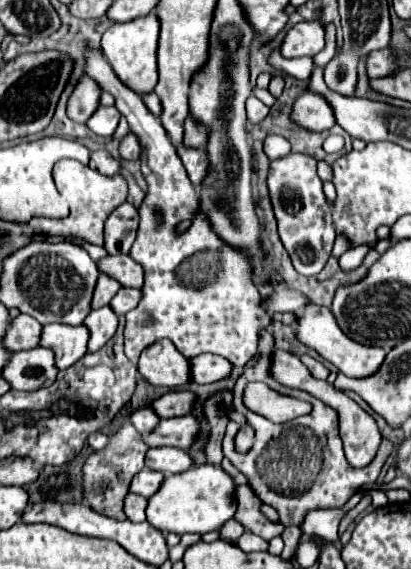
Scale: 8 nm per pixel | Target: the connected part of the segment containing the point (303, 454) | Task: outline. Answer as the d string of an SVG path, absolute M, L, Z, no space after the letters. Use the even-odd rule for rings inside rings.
M263 330L259 338L259 362L251 368L245 370L239 380L235 382L235 396L233 396L233 406L239 412L245 412L247 424L255 430L255 446L247 454L237 454L233 450L233 438L239 432L239 426L235 422L227 424L225 438L223 438L223 456L231 460L231 464L247 474L249 486L255 490L255 494L269 506L273 506L279 512L279 520L285 526L297 526L309 510L315 508L339 508L343 506L361 484L373 484L375 478L379 476L379 470L385 462L385 458L391 454L393 444L389 440L381 442L381 448L375 456L375 462L367 468L353 468L347 464L343 446L341 446L341 436L339 436L339 416L337 412L323 404L321 400L315 400L311 394L301 392L301 390L291 390L281 386L269 376L269 364L271 364L271 354L273 354L273 336L269 330ZM249 382L265 382L269 388L277 390L279 394L293 396L293 398L303 398L313 404L313 410L307 416L301 416L289 424L271 424L259 414L249 414L249 408L243 404L243 390Z

